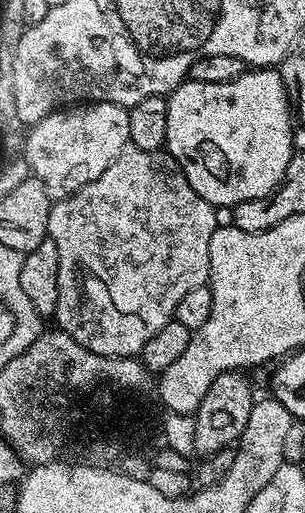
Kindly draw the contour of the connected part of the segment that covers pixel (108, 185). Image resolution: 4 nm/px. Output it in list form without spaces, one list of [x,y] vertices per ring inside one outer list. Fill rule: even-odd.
[[[129,146],[106,169],[106,173],[102,173],[102,177],[98,177],[94,181],[90,181],[90,185],[78,189],[78,193],[65,199],[55,200],[52,204],[48,218],[48,238],[54,241],[54,245],[58,245],[58,305],[54,316],[55,326],[59,330],[65,331],[70,337],[74,337],[74,341],[78,341],[78,345],[99,355],[104,355],[108,359],[130,359],[139,356],[146,341],[150,341],[150,337],[154,337],[154,333],[158,333],[158,329],[162,329],[162,325],[173,322],[182,297],[186,297],[186,293],[190,293],[190,289],[198,289],[207,284],[210,273],[210,237],[214,237],[218,226],[216,215],[218,215],[217,208],[202,197],[198,197],[198,193],[194,193],[194,189],[190,189],[182,169],[167,150],[143,151]]]

